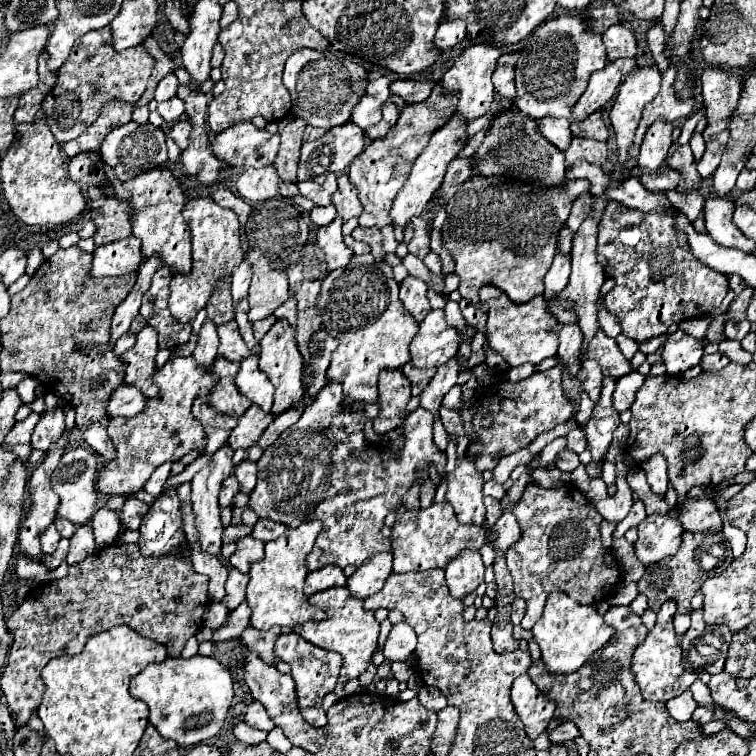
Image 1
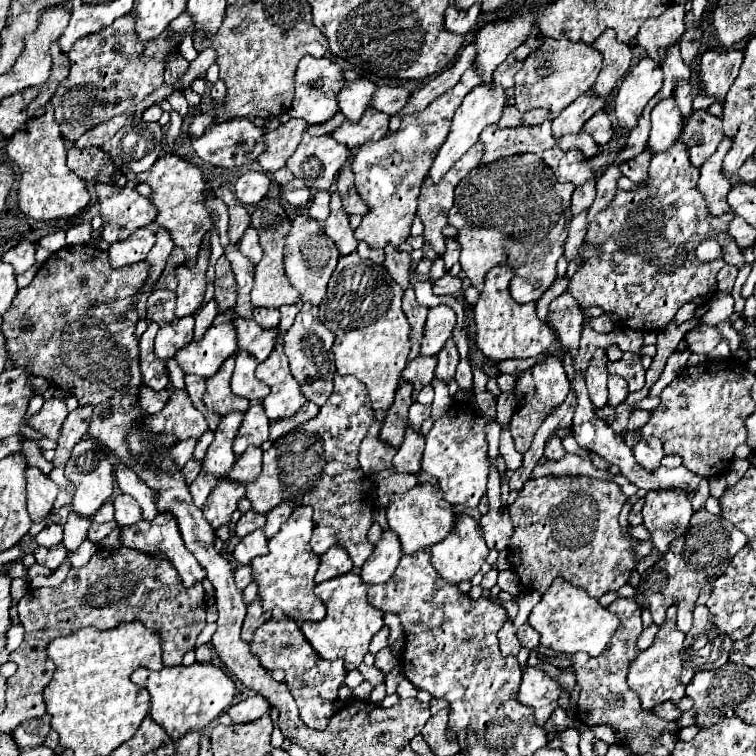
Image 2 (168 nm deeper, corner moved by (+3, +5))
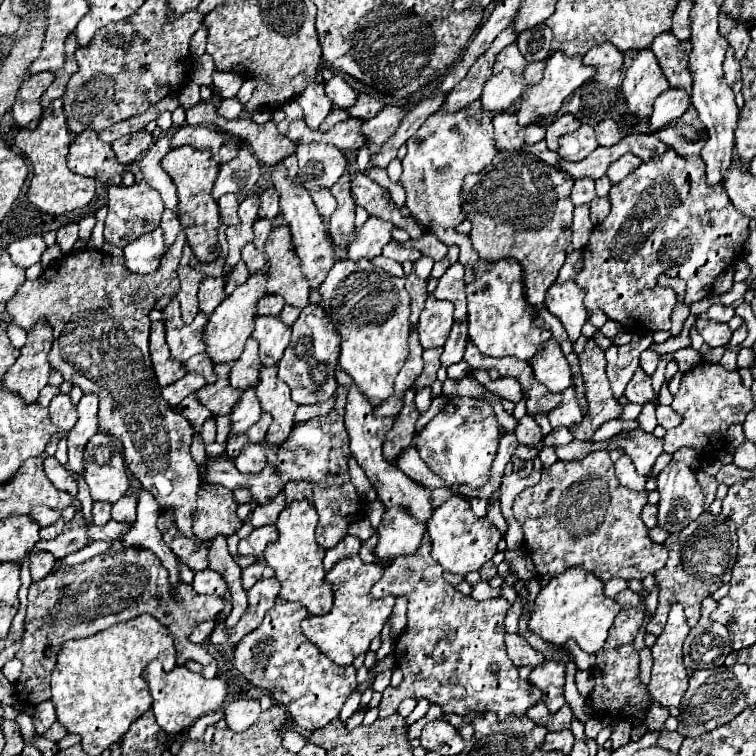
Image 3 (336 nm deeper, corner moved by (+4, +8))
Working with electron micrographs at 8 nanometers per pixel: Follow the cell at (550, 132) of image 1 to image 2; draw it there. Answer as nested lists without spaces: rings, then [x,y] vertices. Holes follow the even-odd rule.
[[[545,121],[537,127],[513,127],[501,129],[497,125],[489,125],[481,133],[481,141],[485,143],[483,163],[495,163],[507,155],[519,153],[543,153],[557,145],[551,135],[551,121]]]

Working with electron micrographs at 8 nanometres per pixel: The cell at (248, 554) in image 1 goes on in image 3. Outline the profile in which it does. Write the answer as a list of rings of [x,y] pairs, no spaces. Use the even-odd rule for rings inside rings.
[[[262,526],[252,530],[252,534],[244,540],[240,540],[238,544],[238,554],[240,556],[260,556],[264,552],[264,548],[270,542],[276,542],[278,534],[276,534],[276,526]]]

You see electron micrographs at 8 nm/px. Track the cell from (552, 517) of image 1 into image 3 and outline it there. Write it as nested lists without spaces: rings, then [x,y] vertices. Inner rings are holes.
[[[606,450],[590,452],[582,460],[558,460],[550,468],[544,468],[540,482],[532,488],[522,490],[512,504],[514,518],[524,532],[522,546],[528,550],[534,562],[534,572],[544,572],[540,574],[540,578],[556,578],[560,572],[566,572],[572,566],[582,566],[598,580],[608,582],[612,578],[642,580],[648,574],[660,570],[668,558],[668,550],[660,544],[650,542],[648,528],[640,518],[640,512],[648,502],[646,494],[646,490],[632,492],[618,482],[618,478],[614,476],[614,464]]]

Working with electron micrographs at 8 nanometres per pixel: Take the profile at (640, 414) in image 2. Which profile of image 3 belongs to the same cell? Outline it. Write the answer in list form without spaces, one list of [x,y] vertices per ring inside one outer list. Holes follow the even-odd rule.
[[[658,404],[656,406],[656,416],[658,416],[658,424],[664,426],[666,430],[670,430],[670,428],[674,428],[674,426],[680,424],[680,416],[670,406]]]

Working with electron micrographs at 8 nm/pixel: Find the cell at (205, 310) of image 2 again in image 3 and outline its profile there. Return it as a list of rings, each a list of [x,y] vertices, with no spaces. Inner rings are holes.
[[[204,278],[200,292],[198,292],[198,300],[200,300],[200,310],[210,316],[214,312],[214,308],[224,300],[224,278]]]

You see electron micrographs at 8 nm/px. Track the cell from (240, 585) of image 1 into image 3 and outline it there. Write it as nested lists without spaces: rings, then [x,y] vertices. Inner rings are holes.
[[[254,562],[254,564],[250,564],[248,568],[244,568],[242,570],[242,586],[244,586],[244,590],[248,590],[248,588],[252,588],[258,580],[260,580],[260,576],[262,576],[262,572],[264,572],[264,562]]]

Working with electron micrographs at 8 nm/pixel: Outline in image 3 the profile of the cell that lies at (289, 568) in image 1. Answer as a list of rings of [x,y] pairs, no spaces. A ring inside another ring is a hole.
[[[308,500],[292,502],[286,506],[278,520],[278,540],[270,544],[264,550],[264,564],[274,568],[274,578],[280,582],[280,598],[282,600],[292,600],[300,602],[310,614],[326,614],[332,608],[332,590],[324,582],[324,568],[322,568],[322,558],[324,558],[324,548],[316,544],[314,530],[318,524],[318,514],[314,506]]]

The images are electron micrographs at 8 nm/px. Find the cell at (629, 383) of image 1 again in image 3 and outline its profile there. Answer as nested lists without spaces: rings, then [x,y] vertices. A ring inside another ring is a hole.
[[[644,332],[644,334],[634,334],[630,344],[624,346],[616,346],[612,344],[606,350],[606,374],[608,380],[612,384],[612,392],[616,398],[620,398],[624,394],[626,384],[630,382],[634,370],[638,368],[638,356],[652,344],[652,332]]]

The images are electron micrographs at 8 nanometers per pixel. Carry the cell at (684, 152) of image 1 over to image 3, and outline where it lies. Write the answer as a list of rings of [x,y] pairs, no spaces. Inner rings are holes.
[[[672,148],[664,154],[642,162],[636,172],[624,178],[610,188],[612,210],[608,218],[596,226],[590,234],[590,242],[584,248],[584,268],[576,276],[576,284],[586,292],[584,306],[588,310],[600,308],[610,320],[620,322],[622,326],[632,326],[636,330],[646,328],[670,330],[670,314],[676,306],[676,292],[656,284],[660,274],[670,274],[686,280],[684,304],[698,302],[712,292],[712,282],[720,272],[726,272],[734,266],[736,258],[742,258],[742,242],[748,236],[750,218],[736,214],[732,202],[724,194],[722,186],[710,186],[704,182],[704,162],[700,156],[682,158]]]

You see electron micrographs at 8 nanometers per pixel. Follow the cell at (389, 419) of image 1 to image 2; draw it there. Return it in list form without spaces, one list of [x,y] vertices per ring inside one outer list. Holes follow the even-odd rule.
[[[401,383],[393,405],[387,409],[387,417],[381,427],[381,441],[385,441],[391,447],[399,447],[403,443],[403,435],[407,429],[407,411],[413,403],[413,385]]]

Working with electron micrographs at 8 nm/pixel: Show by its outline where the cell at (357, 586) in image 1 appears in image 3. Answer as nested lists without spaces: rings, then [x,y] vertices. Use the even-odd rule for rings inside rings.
[[[386,510],[378,526],[378,546],[374,550],[378,564],[388,564],[398,556],[416,552],[426,526],[408,518],[404,510]]]

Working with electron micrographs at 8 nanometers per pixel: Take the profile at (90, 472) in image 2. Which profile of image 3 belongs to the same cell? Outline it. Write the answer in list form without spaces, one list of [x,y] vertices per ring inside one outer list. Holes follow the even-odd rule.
[[[94,434],[84,448],[84,480],[94,502],[116,502],[128,490],[122,446],[110,434]]]

